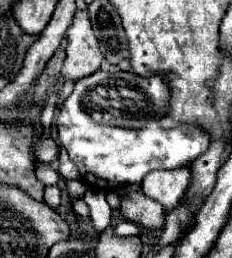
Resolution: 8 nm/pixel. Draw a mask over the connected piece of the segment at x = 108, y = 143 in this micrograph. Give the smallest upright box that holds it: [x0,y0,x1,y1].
[57,72,209,188]

